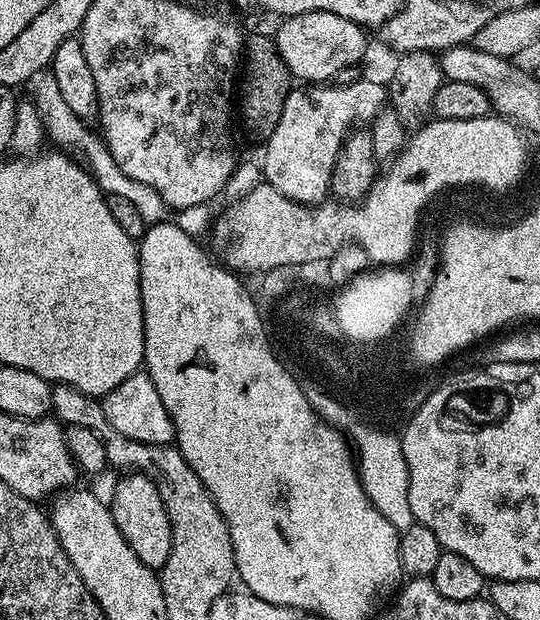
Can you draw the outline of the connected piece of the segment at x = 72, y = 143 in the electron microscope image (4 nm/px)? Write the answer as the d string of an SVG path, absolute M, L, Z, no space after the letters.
M44 70L33 74L33 78L29 82L31 88L30 99L39 111L39 115L43 118L43 125L46 133L56 140L56 145L62 146L64 149L70 150L85 165L91 177L97 182L97 186L101 189L104 197L116 196L117 198L125 198L128 202L133 202L133 206L137 206L141 218L145 218L147 225L160 223L159 208L161 209L161 201L159 195L149 186L145 186L141 182L133 182L133 178L129 178L115 162L109 154L107 145L94 131L90 132L88 125L81 118L77 118L77 114L73 114L73 110L69 108L65 98L61 98L61 90L57 86L57 78L54 71Z

